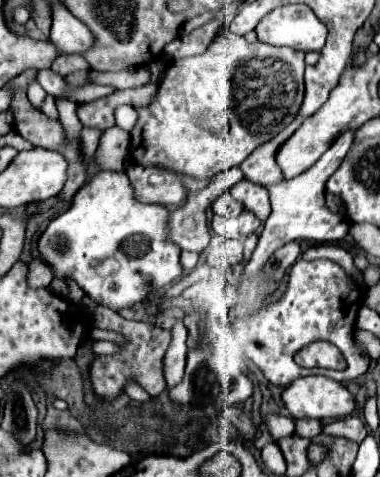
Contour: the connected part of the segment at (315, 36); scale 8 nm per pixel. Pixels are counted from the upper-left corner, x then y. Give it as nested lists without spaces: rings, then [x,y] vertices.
[[[288,4],[270,12],[256,28],[260,42],[320,52],[326,44],[326,26],[308,4]]]

